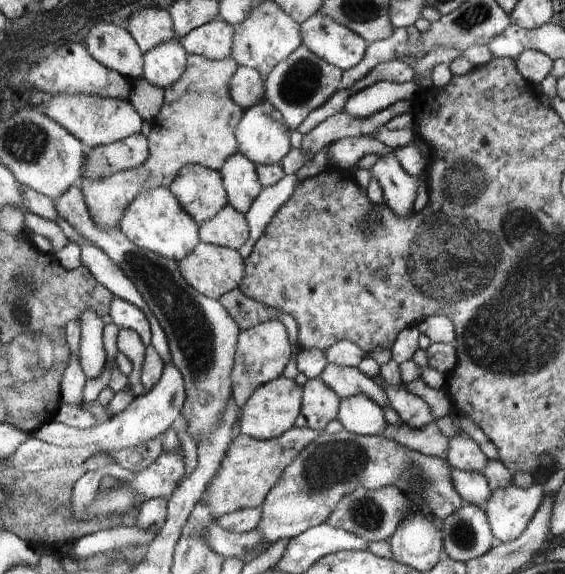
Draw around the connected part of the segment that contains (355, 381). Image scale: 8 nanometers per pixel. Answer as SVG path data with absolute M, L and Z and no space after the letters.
M328 364L319 376L342 400L354 395L365 394L375 400L382 408L391 405L385 392L359 368L348 368Z

